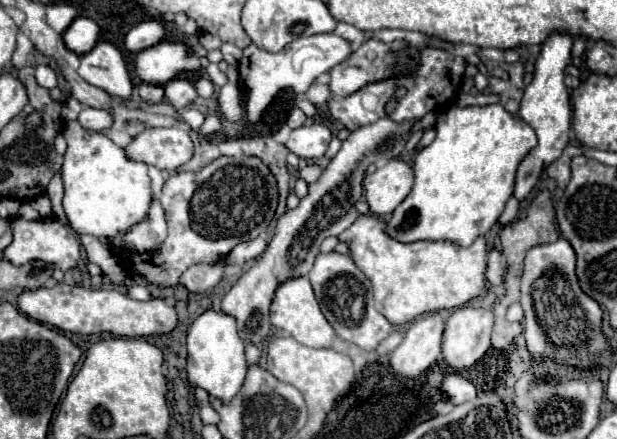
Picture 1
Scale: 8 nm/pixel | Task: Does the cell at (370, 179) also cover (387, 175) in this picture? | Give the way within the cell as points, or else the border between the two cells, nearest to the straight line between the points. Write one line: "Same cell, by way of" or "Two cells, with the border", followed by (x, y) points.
Same cell, by way of (379, 175)

